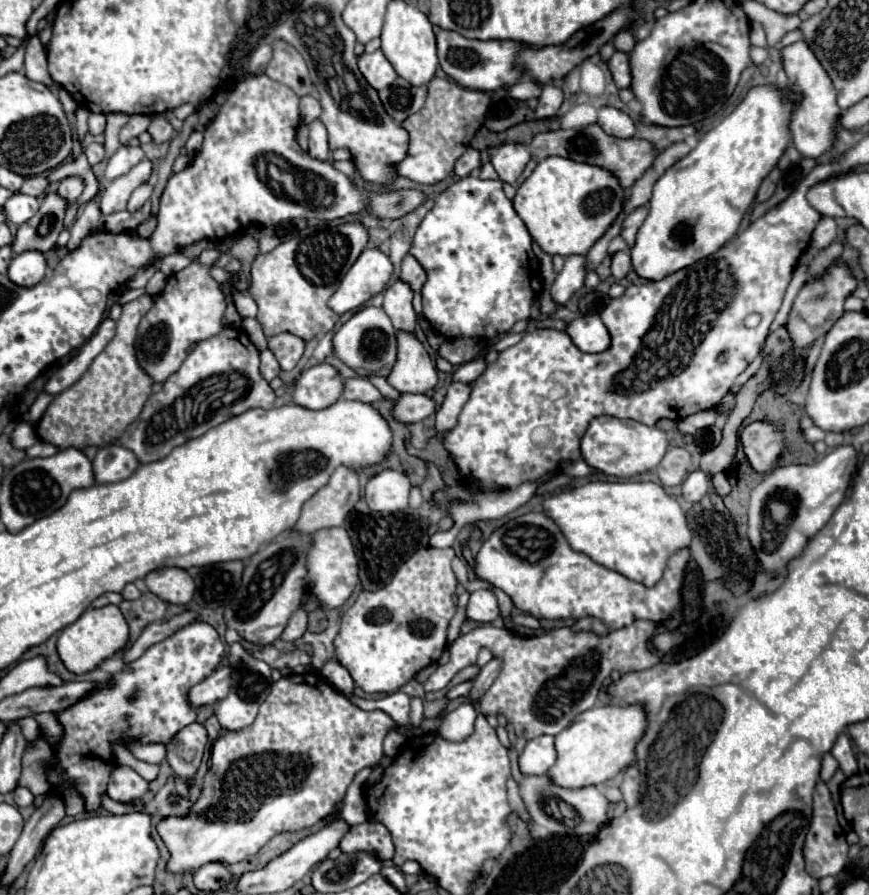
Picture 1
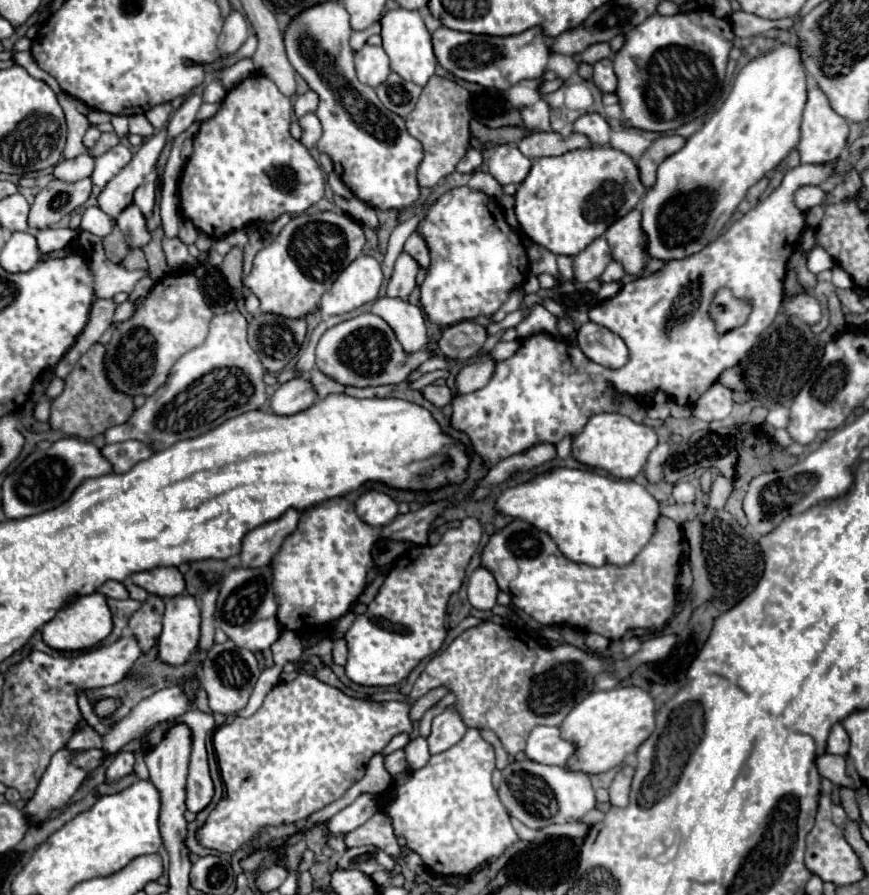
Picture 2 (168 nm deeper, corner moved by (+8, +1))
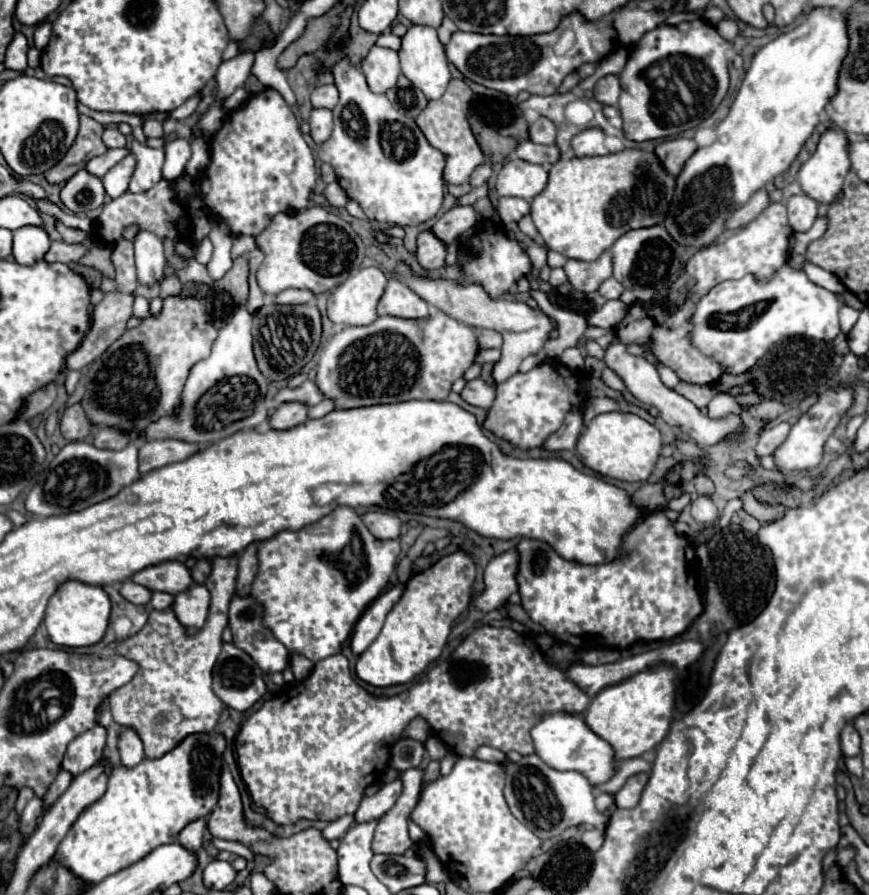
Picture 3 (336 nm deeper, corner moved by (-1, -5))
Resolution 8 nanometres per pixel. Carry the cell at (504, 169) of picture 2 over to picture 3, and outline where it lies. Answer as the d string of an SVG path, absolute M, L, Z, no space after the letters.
M514 158L504 164L498 174L496 190L500 196L518 196L524 200L532 200L538 196L548 182L548 170L540 164L522 162Z

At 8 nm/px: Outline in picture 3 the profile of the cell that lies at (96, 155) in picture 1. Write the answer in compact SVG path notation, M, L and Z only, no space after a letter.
M108 126L104 130L104 136L102 136L104 144L108 148L124 148L126 146L126 136L116 128L116 126Z

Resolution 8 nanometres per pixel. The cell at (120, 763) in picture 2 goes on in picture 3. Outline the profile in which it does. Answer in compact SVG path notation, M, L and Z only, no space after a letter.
M128 726L118 734L118 750L120 750L120 760L124 766L136 766L144 758L144 746L138 736L138 732Z

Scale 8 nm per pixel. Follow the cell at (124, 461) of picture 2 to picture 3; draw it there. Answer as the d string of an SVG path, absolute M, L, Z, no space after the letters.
M176 438L144 442L140 448L140 474L148 474L172 462L182 462L192 454L196 454L200 448L202 448L200 444L184 442Z

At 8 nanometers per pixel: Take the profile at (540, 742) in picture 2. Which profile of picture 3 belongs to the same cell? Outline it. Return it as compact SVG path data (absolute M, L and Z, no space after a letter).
M554 712L544 714L538 724L530 730L536 754L554 770L574 770L588 778L592 786L600 786L608 782L618 766L618 760L614 756L612 746L602 740L598 734L590 730L590 726L584 720L584 714L572 714L572 712Z

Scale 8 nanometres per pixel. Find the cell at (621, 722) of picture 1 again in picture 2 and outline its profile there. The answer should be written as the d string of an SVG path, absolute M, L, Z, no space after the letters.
M613 688L607 692L593 692L577 704L563 724L559 726L561 738L575 746L573 756L567 760L567 770L583 772L587 776L603 774L617 768L627 754L633 754L655 728L653 698L641 688Z

